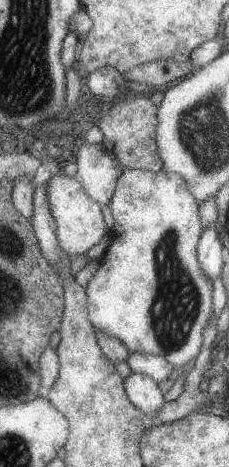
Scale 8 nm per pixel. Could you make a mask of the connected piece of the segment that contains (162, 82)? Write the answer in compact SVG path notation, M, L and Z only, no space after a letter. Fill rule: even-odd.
M191 59L183 63L172 61L151 62L145 66L139 66L127 72L124 75L127 83L143 83L143 85L152 85L155 89L165 89L171 81L185 79L188 75L195 73L197 67L193 67Z

